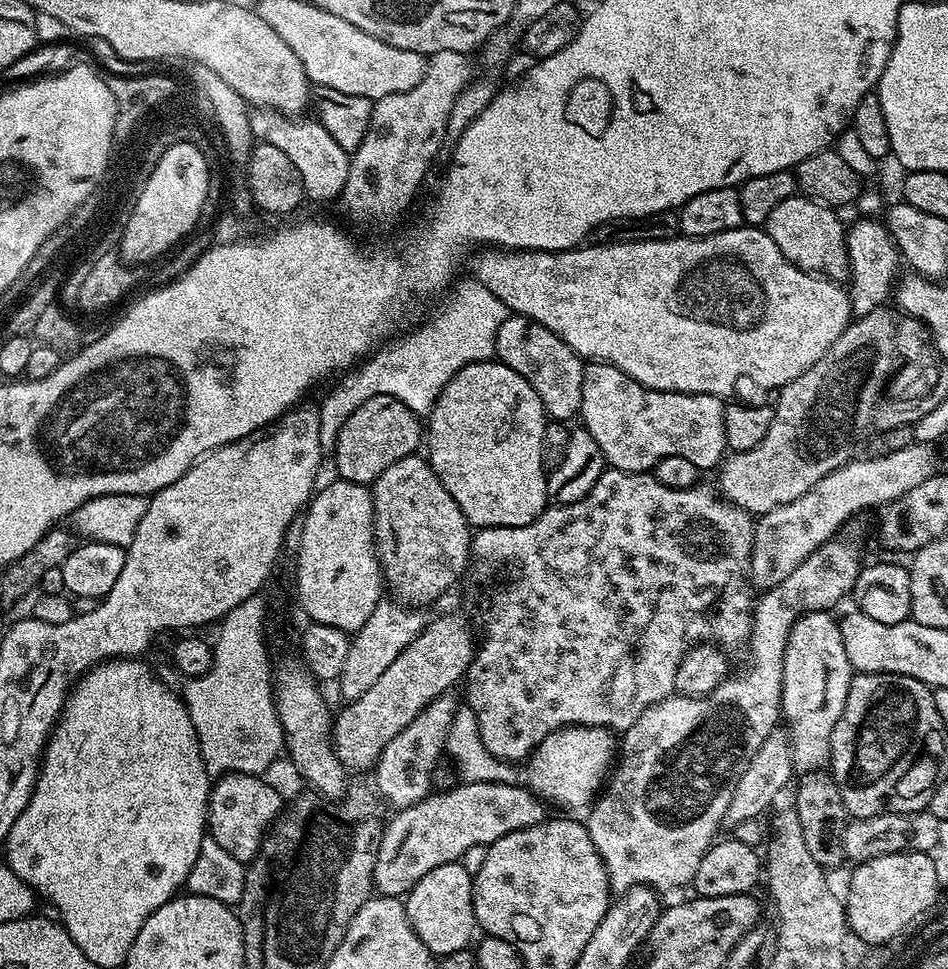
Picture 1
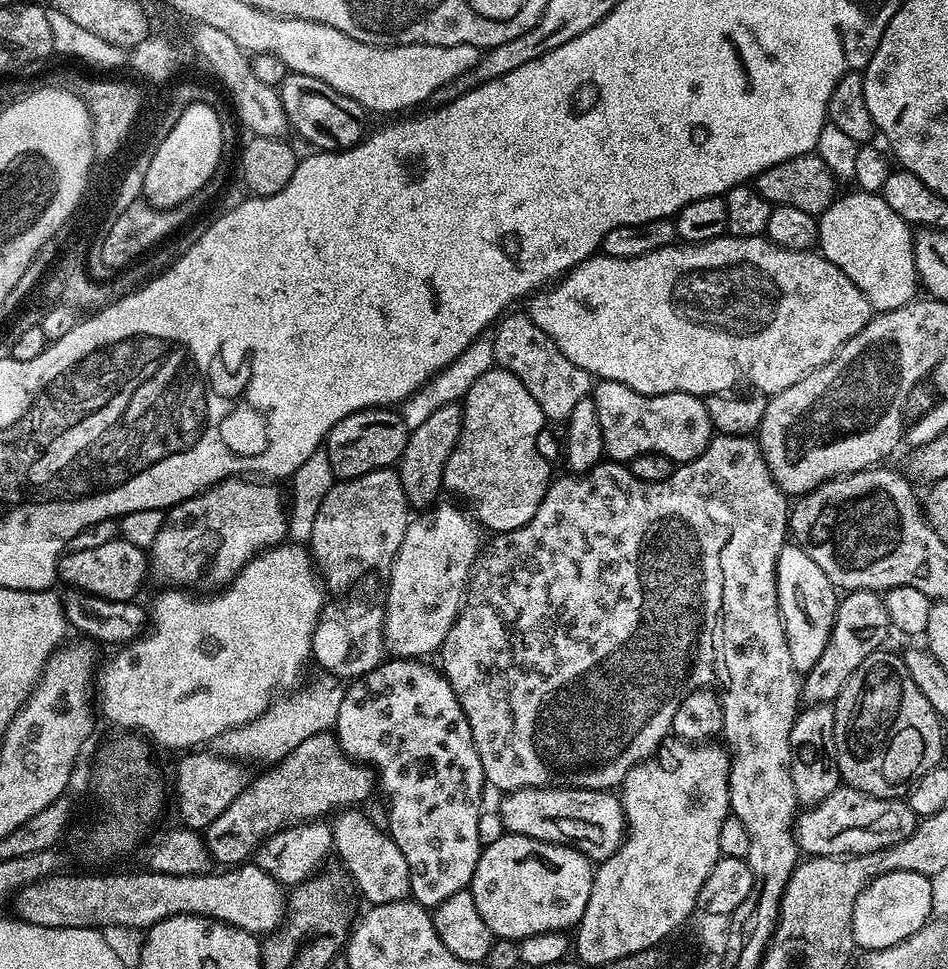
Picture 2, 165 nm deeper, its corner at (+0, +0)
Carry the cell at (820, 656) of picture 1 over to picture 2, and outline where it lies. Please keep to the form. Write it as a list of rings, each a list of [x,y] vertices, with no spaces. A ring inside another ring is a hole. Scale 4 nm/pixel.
[[[788,542],[776,560],[776,593],[786,630],[786,646],[790,646],[790,662],[794,662],[797,673],[809,672],[814,662],[822,658],[822,650],[830,638],[840,599],[837,589],[798,544]]]

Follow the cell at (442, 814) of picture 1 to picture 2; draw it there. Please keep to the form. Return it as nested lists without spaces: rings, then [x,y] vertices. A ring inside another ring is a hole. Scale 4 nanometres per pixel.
[[[519,788],[498,805],[501,822],[509,833],[577,848],[593,862],[610,858],[624,843],[626,825],[619,795],[584,788]]]

